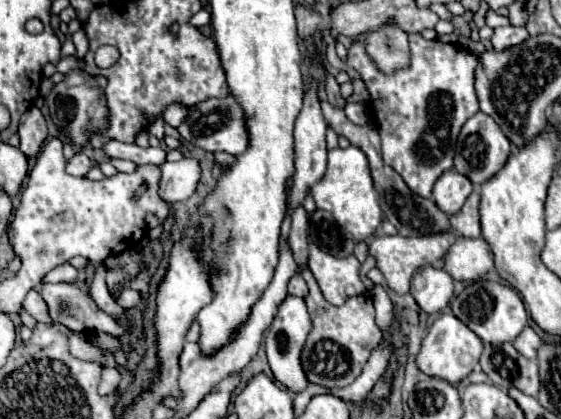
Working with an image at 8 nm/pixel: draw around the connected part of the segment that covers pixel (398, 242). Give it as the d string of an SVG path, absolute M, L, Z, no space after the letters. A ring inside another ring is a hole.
M442 232L442 234L432 234L432 236L418 236L418 238L404 238L400 234L396 236L386 236L378 234L372 238L370 254L376 258L378 270L384 274L386 284L396 292L396 294L408 294L410 288L410 278L412 274L422 268L422 266L444 266L444 254L446 250L454 244L456 234L454 232Z

